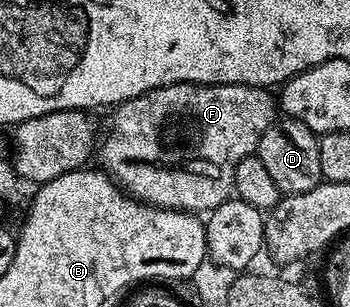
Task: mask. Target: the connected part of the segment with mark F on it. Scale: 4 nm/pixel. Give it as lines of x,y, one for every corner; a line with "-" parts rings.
192,82
182,84
170,84
162,88
154,88
142,96
134,96
130,100
121,102
119,106
111,111
112,119
108,122
108,131
103,131
98,142
98,166
113,182
119,184
124,193
131,194
133,198
148,203
149,206
161,206
163,210
185,210
188,214
197,216
205,212
211,212
218,208
234,194
234,172
238,168
241,158
253,157
256,153
256,145
260,142
262,132
270,128
278,118
278,102
272,98
267,89
262,86
239,86
238,84
218,84
217,86
195,86

